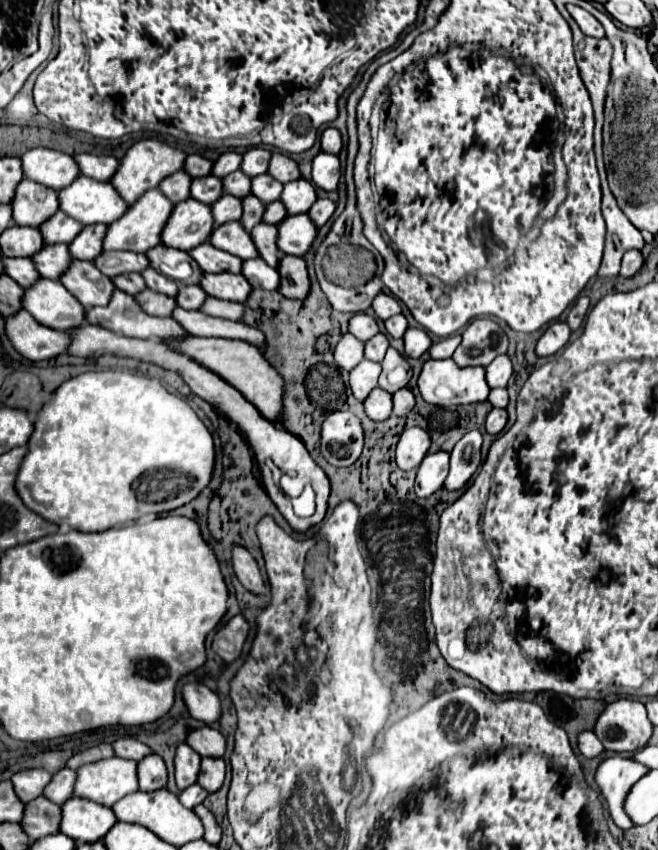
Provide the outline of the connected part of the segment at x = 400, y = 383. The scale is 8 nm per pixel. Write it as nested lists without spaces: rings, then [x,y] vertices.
[[[389,348],[383,360],[383,372],[379,376],[379,386],[387,392],[397,392],[399,388],[405,388],[413,376],[411,366],[407,364],[405,356],[399,354],[395,348]]]

